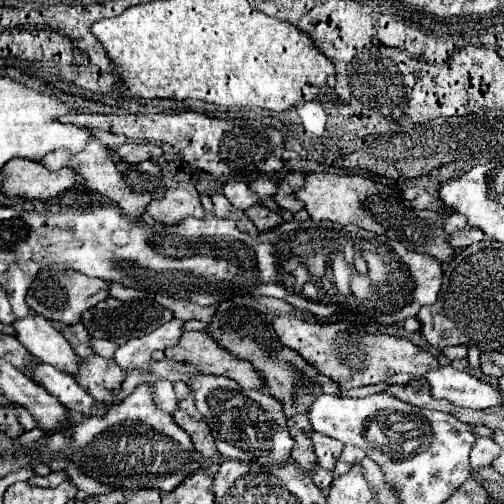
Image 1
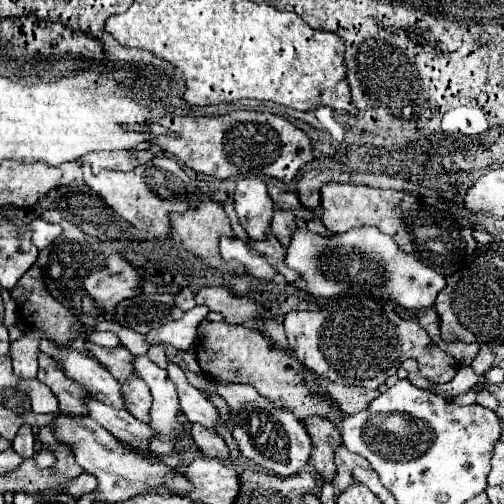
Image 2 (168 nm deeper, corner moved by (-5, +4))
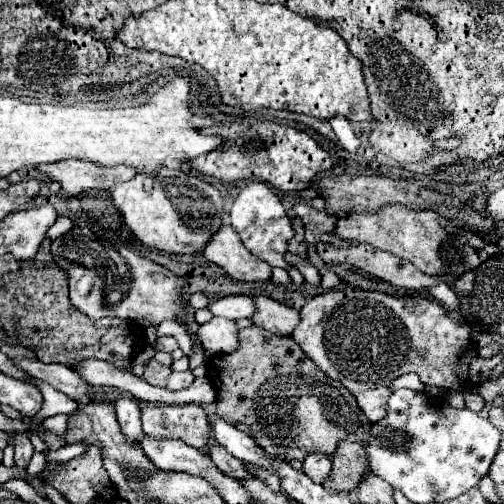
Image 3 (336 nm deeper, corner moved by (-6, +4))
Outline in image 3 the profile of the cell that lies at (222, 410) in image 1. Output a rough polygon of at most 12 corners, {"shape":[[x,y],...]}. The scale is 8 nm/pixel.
{"shape":[[308,453],[302,473],[322,483],[332,461],[324,453]]}

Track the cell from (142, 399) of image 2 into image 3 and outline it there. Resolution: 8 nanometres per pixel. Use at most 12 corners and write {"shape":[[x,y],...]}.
{"shape":[[142,403],[142,429],[206,449],[200,405]]}

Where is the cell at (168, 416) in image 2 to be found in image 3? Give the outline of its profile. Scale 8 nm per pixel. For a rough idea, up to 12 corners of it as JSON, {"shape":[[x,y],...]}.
{"shape":[[172,373],[164,389],[186,389],[194,381],[194,375]]}

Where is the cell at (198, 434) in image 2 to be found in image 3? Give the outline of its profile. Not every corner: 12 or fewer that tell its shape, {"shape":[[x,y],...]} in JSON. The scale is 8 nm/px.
{"shape":[[218,443],[208,455],[224,475],[248,479],[250,473]]}

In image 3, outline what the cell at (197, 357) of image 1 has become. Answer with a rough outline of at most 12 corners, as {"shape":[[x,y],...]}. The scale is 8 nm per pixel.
{"shape":[[292,337],[206,361],[218,415],[270,455],[332,455],[370,421]]}

